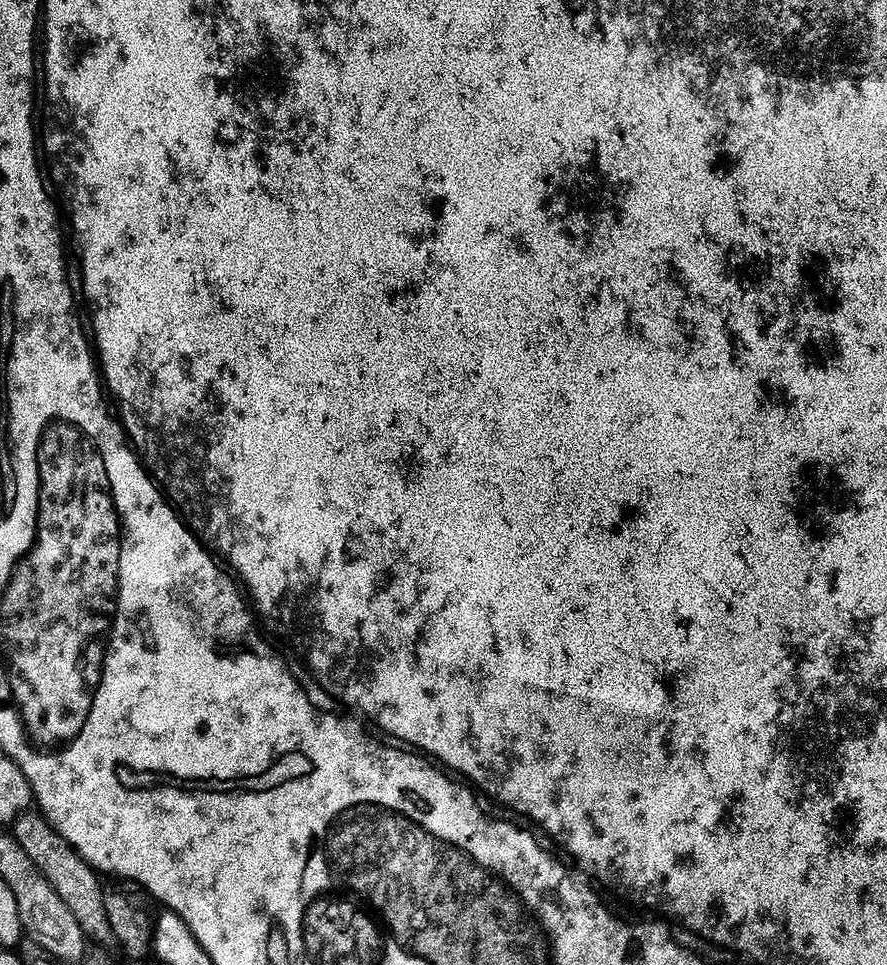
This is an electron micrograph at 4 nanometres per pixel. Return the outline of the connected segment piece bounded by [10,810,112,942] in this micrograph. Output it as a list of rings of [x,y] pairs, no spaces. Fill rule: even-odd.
[[[29,810],[20,813],[10,825],[10,831],[14,839],[30,854],[30,862],[42,870],[44,877],[58,890],[58,898],[66,902],[70,908],[70,914],[78,920],[78,926],[89,937],[96,940],[112,940],[110,922],[106,922],[106,910],[104,909],[105,885],[100,885],[101,877],[95,868],[91,868],[76,851],[58,834],[51,826],[50,822],[40,815],[39,811]]]

